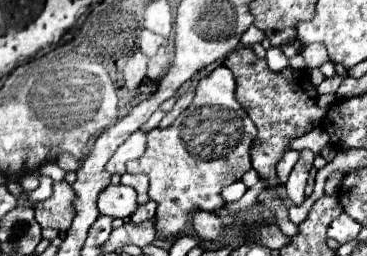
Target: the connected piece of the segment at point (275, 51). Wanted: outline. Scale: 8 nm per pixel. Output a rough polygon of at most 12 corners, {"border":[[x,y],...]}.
{"border":[[268,48],[264,60],[268,68],[280,72],[288,58],[280,48]]}

